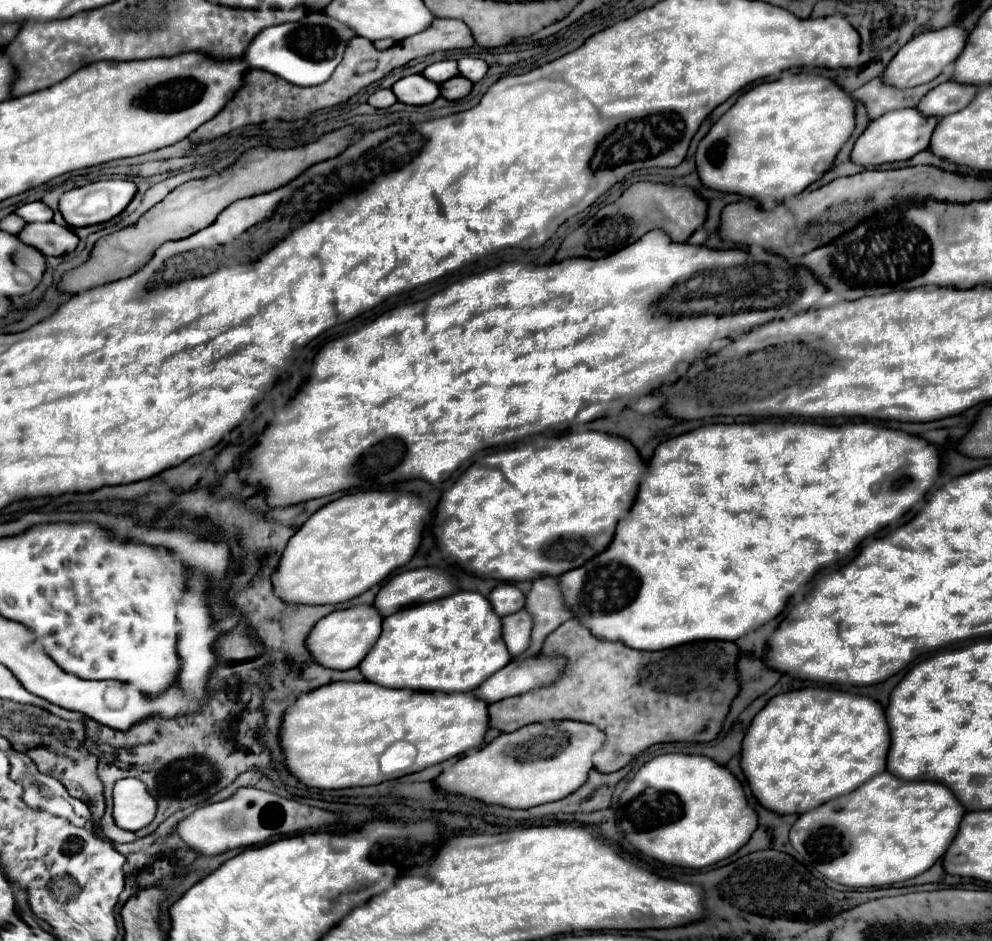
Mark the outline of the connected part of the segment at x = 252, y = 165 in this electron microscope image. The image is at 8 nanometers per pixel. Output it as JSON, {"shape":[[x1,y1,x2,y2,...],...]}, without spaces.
{"shape":[[347,126,347,128,335,130,335,132,323,134,319,140,315,140,311,144,305,144,299,148,289,148,289,150,271,150,267,146,251,148,233,166,225,168,223,172,213,174,203,180,191,180,191,182,177,186,171,194,167,194,165,200,161,200,157,206,153,206,149,212,145,212,137,224,123,228,119,232,113,232,109,236,103,236,95,244,91,258,85,264,81,264,79,268,75,268,63,276,63,280,59,282,59,290,77,294,77,292,83,292,83,290,89,290,89,288,95,288,101,284,109,284,109,282,135,274,153,258,153,252,161,244,165,244,169,240,187,238,187,236,199,232,201,228,213,224,213,220,219,216,219,212,223,212,231,202,275,190,283,184,291,182,293,176,299,176,301,172,305,172,305,168,309,168,321,160,329,160,329,158,337,156,339,152,345,150,345,146,351,144,353,130,355,128]]}

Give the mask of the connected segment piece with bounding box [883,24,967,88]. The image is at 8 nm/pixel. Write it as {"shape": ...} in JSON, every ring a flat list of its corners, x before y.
{"shape":[[949,24,941,30,929,30,913,40,909,40,889,62,887,70,883,72,885,80,893,80,893,84,901,84,903,88,911,88,913,84,923,84,937,78,947,64,953,64,957,56,963,52,967,40,967,30,961,24]]}

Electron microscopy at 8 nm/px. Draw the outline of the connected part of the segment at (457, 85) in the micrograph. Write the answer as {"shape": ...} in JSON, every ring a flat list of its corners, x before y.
{"shape":[[455,76,453,80,441,84,441,96,447,100,461,100,471,92,471,88,473,88,471,80,465,80,463,76]]}

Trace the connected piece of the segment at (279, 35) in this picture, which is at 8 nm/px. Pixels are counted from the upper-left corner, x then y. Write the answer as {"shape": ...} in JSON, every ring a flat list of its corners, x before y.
{"shape":[[319,12,307,14,301,22,277,24,261,30,243,52,243,60,247,68,267,70,283,80,297,86,319,86,329,80,333,70,343,58,343,50,349,38,355,34,345,28,345,24,337,24,337,20,329,20]]}

